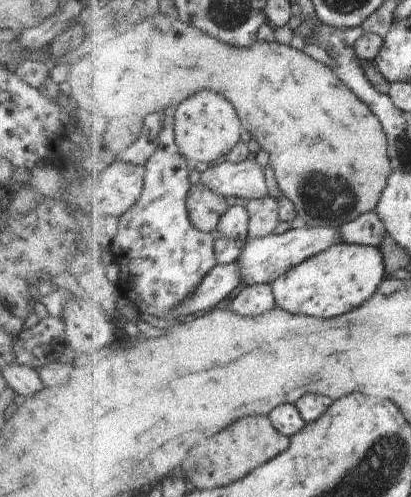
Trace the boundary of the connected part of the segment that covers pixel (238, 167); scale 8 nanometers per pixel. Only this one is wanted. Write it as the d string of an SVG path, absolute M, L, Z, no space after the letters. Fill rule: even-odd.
M254 157L243 163L233 163L227 159L223 163L211 165L202 173L200 184L227 198L245 198L250 202L269 197L265 167Z

